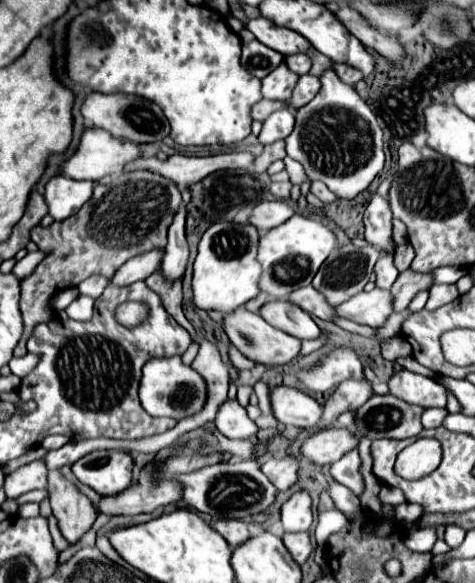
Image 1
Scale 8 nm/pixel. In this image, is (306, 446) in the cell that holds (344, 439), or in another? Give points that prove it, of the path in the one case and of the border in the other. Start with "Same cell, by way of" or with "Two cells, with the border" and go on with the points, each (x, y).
Same cell, by way of (325, 448)

